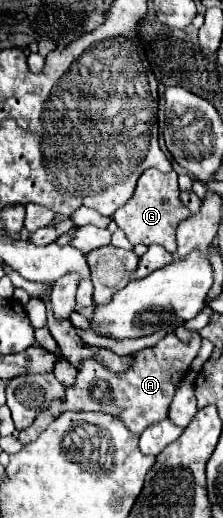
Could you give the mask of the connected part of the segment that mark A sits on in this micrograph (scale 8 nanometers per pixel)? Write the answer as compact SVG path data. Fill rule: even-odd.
M168 334L156 346L136 352L132 368L126 372L120 372L120 374L110 372L104 364L100 364L92 358L84 360L82 368L78 370L78 376L76 376L76 386L66 390L64 402L62 400L52 402L52 406L48 410L44 410L28 430L18 434L18 440L22 444L34 442L40 436L40 432L44 432L48 428L50 422L54 422L60 414L64 414L68 410L112 414L112 416L124 420L124 424L128 426L128 430L132 434L140 436L150 424L166 418L168 406L174 398L176 384L186 374L188 366L192 364L194 356L198 354L198 350L200 350L200 336L198 334L192 334L188 344L180 342L174 334Z

